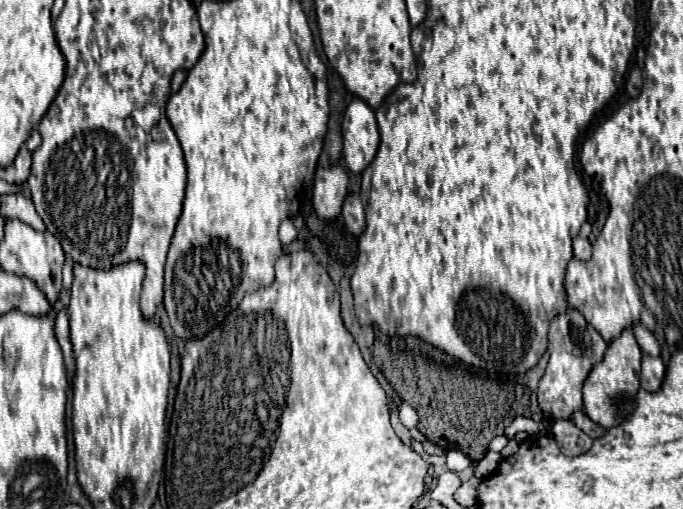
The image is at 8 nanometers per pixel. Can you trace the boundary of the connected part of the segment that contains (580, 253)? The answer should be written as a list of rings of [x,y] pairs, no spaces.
[[[577,236],[577,238],[573,240],[573,256],[575,256],[577,260],[589,260],[591,254],[593,254],[593,246],[591,246],[589,238]]]

